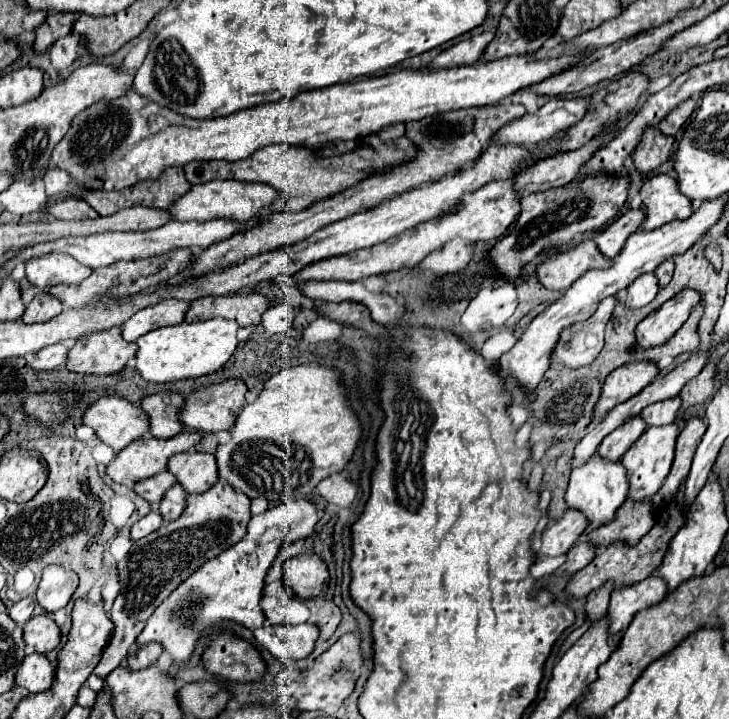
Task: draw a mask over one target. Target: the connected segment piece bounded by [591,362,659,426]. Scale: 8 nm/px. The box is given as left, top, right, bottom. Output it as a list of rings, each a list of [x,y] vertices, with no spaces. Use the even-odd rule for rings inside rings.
[[[629,362],[607,376],[607,382],[601,392],[601,400],[597,402],[597,416],[593,416],[595,426],[603,416],[617,404],[629,400],[631,396],[639,394],[649,382],[653,382],[659,374],[655,362]]]

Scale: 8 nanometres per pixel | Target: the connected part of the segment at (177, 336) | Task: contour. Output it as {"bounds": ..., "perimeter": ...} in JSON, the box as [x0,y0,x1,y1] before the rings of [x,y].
{"bounds":[137,318,237,382],"perimeter":[[[213,318],[193,324],[163,326],[143,334],[137,340],[137,372],[147,382],[171,382],[181,378],[197,378],[219,370],[237,348],[237,322],[225,318]]]}

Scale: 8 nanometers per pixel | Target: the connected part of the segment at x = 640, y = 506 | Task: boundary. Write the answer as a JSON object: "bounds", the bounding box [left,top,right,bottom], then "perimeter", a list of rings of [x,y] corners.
{"bounds":[587,498,653,550],"perimeter":[[[627,498],[625,504],[621,504],[621,510],[615,514],[615,518],[605,526],[591,530],[587,540],[595,544],[599,550],[603,550],[617,540],[635,544],[651,528],[653,528],[653,502]]]}

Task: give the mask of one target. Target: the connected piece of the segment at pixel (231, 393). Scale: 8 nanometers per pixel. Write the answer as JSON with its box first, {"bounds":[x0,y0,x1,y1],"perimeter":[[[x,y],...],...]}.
{"bounds":[179,378,247,432],"perimeter":[[[231,378],[219,384],[209,384],[185,396],[179,420],[183,426],[199,432],[221,432],[233,426],[237,412],[245,406],[247,386],[243,380]]]}

